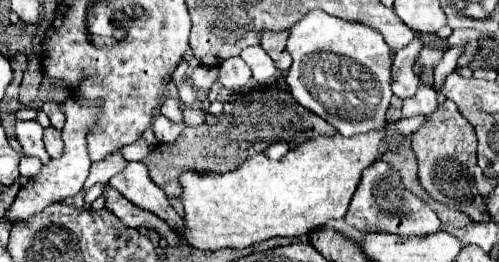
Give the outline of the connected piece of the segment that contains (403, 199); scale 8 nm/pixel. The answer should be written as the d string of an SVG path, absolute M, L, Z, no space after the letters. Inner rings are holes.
M379 157L373 165L369 165L365 169L365 173L361 175L361 181L351 199L349 211L355 221L363 221L367 225L379 225L383 215L393 217L395 223L407 223L407 221L415 219L415 231L387 231L387 233L397 233L397 235L429 235L429 233L437 233L441 229L439 217L429 209L429 205L425 201L421 201L419 197L415 197L411 191L407 191L401 185L399 173L395 169L391 169L389 163L383 161L383 157Z

